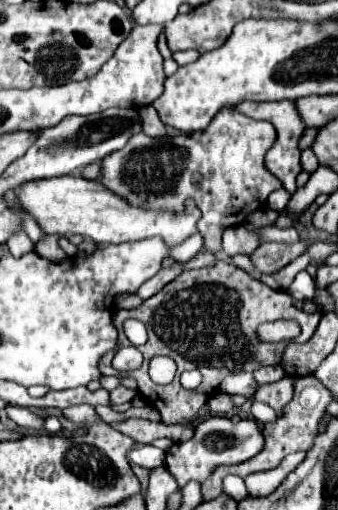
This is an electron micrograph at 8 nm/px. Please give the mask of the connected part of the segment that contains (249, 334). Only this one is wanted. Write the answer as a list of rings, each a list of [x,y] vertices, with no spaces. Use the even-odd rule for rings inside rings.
[[[218,261],[214,267],[186,271],[178,275],[160,293],[146,299],[136,309],[118,309],[114,313],[114,327],[118,329],[116,349],[128,345],[126,335],[122,331],[122,323],[128,317],[136,317],[144,321],[148,327],[148,343],[140,347],[144,363],[142,367],[130,371],[130,375],[138,381],[138,391],[142,399],[160,413],[164,425],[194,427],[194,423],[198,421],[198,411],[206,405],[208,397],[220,387],[224,377],[240,371],[252,373],[264,365],[280,363],[282,351],[288,341],[280,343],[260,341],[256,333],[258,325],[276,319],[294,319],[300,323],[301,333],[293,342],[305,343],[312,337],[318,321],[322,319],[322,311],[314,301],[300,303],[292,299],[286,291],[274,291],[266,287],[264,283],[250,277],[246,271],[238,269],[236,265]],[[154,355],[168,355],[176,361],[178,371],[172,383],[156,385],[148,377],[146,365]],[[190,369],[198,369],[204,377],[200,387],[194,391],[186,391],[180,385],[180,373]]]

